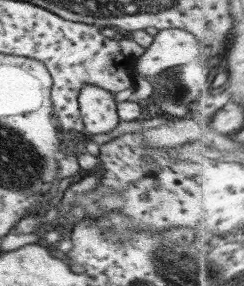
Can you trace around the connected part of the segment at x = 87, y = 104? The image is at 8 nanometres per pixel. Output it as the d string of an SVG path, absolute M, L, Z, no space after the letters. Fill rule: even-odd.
M84 84L79 91L78 105L86 128L85 135L111 132L120 122L117 110L118 102L115 101L115 95L99 85Z

